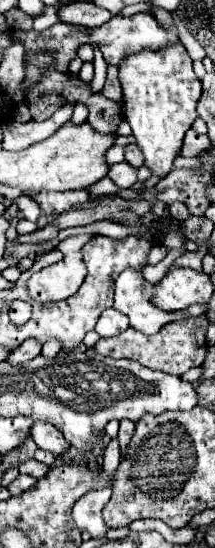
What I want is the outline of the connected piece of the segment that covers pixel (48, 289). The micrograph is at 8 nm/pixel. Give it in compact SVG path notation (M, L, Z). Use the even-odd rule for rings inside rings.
M76 235L60 241L56 249L64 253L64 259L33 274L28 280L28 295L38 303L46 303L76 293L87 274L80 249L92 237L94 235Z

